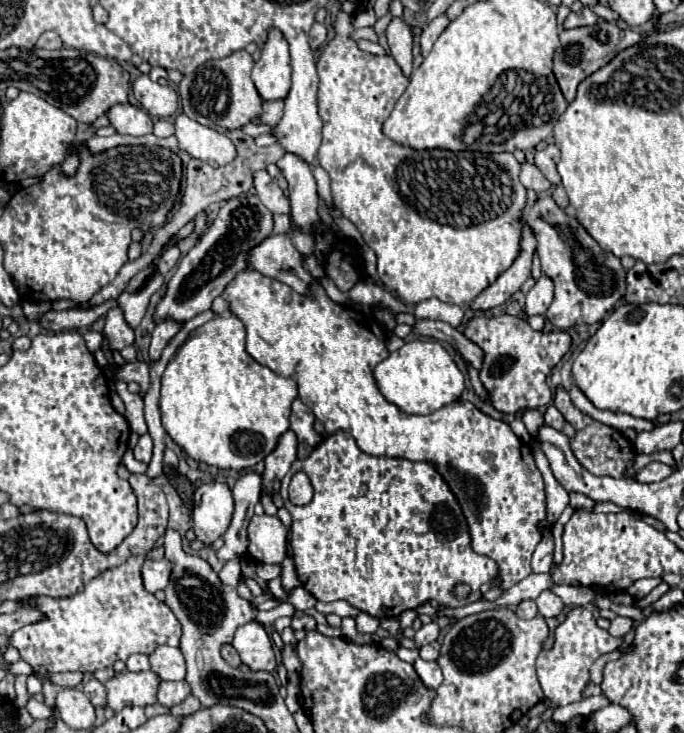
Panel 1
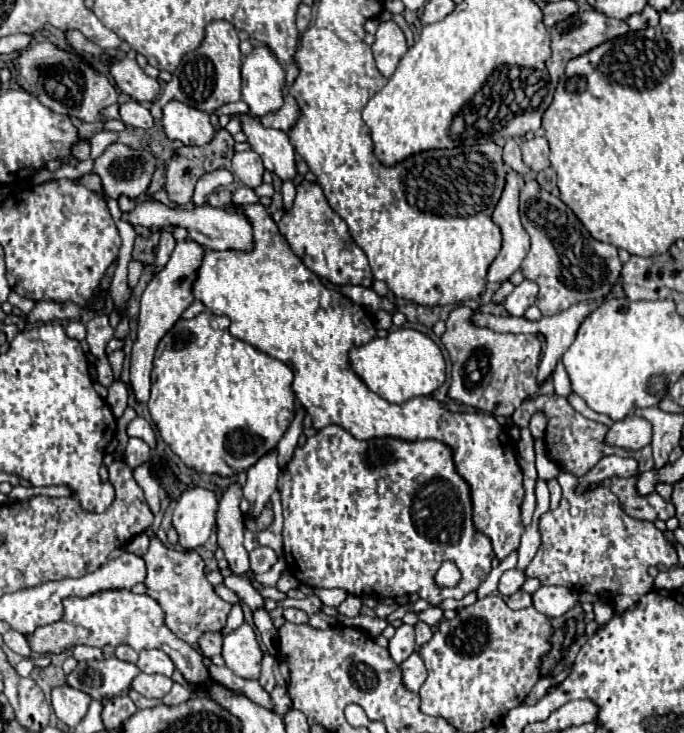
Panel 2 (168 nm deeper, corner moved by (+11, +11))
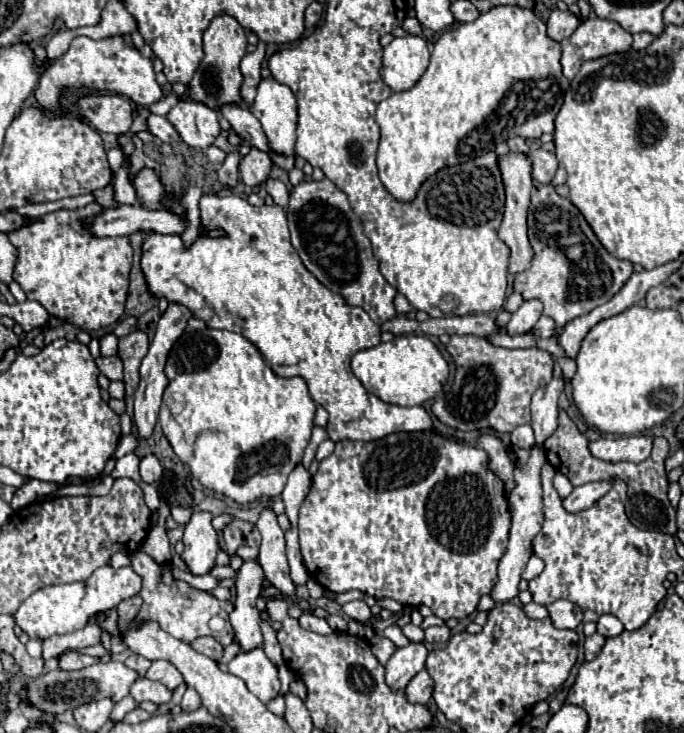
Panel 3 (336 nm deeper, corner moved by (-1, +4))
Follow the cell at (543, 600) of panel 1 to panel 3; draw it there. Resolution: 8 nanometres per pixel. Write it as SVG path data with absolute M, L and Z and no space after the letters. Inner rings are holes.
M558 599L548 605L550 619L558 629L576 629L582 623L582 611L568 599Z

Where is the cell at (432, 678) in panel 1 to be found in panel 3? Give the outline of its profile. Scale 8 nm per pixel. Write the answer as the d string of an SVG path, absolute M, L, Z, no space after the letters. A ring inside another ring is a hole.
M422 669L418 675L412 677L412 681L406 685L404 689L404 695L410 703L428 703L430 697L432 697L432 691L434 691L434 681L432 677L428 675L426 669Z

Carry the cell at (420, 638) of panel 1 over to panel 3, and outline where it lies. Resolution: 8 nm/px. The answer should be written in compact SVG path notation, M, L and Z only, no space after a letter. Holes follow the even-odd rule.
M410 643L408 647L396 649L396 653L388 659L386 663L386 673L384 679L388 683L388 687L392 687L392 691L404 689L410 679L424 669L426 663L426 647L422 643Z

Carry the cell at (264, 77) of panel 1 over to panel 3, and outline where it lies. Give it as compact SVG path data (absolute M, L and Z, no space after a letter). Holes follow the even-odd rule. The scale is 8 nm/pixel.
M266 77L258 85L258 95L250 111L262 123L270 151L276 155L292 155L298 121L294 93L286 85Z

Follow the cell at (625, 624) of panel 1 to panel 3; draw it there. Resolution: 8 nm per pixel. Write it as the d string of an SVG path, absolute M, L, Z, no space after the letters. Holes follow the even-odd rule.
M598 633L586 637L586 643L584 643L584 655L586 655L586 661L592 661L592 659L600 653L600 649L604 647L604 641L606 641L606 639L604 639L602 635L598 635Z

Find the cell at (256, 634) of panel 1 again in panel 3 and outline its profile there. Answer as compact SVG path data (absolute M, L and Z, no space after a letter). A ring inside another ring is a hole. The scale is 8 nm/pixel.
M254 649L250 653L238 653L228 663L228 673L244 679L248 689L262 703L268 703L270 699L280 695L278 669L262 649Z

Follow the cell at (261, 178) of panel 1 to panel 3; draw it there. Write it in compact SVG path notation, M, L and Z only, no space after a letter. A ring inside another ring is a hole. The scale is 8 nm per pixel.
M250 147L250 153L246 157L242 157L240 161L240 179L250 185L250 187L258 187L268 179L272 167L272 159L266 151L260 151L256 147Z

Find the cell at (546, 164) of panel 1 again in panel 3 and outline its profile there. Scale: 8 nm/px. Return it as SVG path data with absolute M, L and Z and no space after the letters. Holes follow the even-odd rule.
M536 149L530 153L530 159L532 159L532 177L538 183L552 183L554 173L558 169L556 155L544 149Z

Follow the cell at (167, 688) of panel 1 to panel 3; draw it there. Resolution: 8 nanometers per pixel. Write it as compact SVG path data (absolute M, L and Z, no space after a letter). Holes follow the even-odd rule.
M140 677L140 679L134 681L134 685L130 687L130 695L136 701L152 701L156 705L168 703L172 699L172 691L170 689L166 689L162 683L150 681L146 677Z

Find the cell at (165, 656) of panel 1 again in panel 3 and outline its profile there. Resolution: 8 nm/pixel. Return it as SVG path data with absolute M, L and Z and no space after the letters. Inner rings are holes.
M152 661L152 667L148 669L146 677L152 679L152 681L158 681L158 683L162 683L162 685L166 685L166 687L172 689L172 691L174 691L178 685L184 683L180 671L178 671L172 663L168 663L168 661Z

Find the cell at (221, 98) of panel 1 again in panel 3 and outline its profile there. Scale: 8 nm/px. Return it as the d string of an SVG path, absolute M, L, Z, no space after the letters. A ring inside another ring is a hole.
M216 15L210 23L210 27L204 33L204 59L194 73L194 79L190 83L188 97L192 101L200 101L212 109L240 101L240 85L242 85L242 73L240 73L240 61L246 55L246 33L240 27L240 23L230 15Z

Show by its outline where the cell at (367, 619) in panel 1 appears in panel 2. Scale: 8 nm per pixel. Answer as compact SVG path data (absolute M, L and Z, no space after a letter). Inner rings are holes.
M348 596L340 606L338 606L338 612L342 616L348 616L348 618L354 618L360 614L360 608L362 608L362 600L358 596Z

